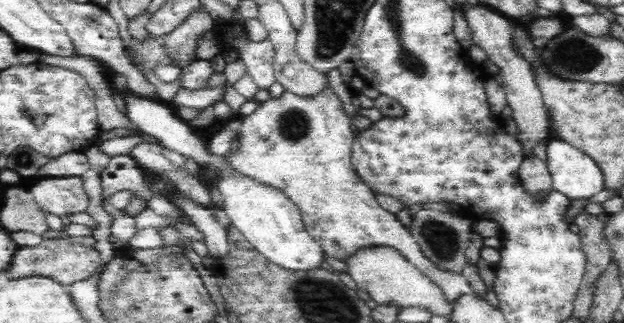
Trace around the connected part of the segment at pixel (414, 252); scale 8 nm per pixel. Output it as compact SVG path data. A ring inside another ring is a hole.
M328 89L318 100L302 100L284 91L280 99L267 100L252 115L242 117L240 121L238 147L230 148L224 155L219 156L224 170L230 172L230 176L246 178L252 184L279 191L296 206L306 233L323 248L330 259L348 264L348 261L360 252L392 248L436 285L449 305L466 295L474 299L480 298L478 288L470 282L470 278L464 272L440 268L434 260L428 258L411 235L410 228L398 220L396 213L380 206L374 190L359 177L352 162L352 148L357 131L332 89Z

